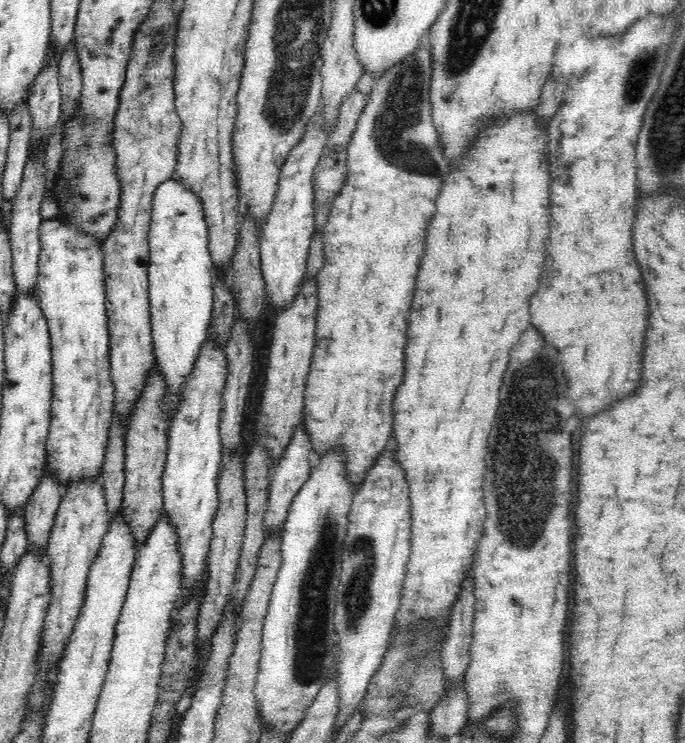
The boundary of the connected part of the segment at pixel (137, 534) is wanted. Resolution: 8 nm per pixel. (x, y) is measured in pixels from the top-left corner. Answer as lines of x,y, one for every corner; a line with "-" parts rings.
154,361
147,384
139,398
138,408
135,409
134,417
126,428
125,437
123,515
129,527
130,537
133,538
133,548
136,548
137,552
150,538
164,508
164,488
161,479
164,474
169,439
169,433
166,433
168,425
161,416
161,396
164,394
165,384

